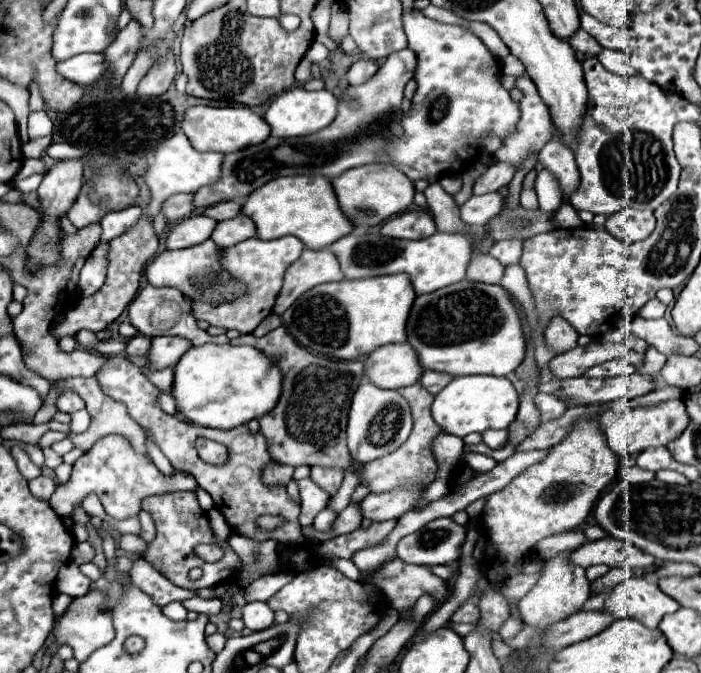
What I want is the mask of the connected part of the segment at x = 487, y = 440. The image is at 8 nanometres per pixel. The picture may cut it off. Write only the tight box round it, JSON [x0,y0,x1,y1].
[482,430,508,450]

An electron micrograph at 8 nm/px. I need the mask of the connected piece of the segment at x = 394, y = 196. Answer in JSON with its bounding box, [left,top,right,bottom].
[332,164,414,226]

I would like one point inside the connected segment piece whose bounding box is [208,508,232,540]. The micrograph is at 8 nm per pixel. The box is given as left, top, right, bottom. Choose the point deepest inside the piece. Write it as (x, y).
(219, 525)

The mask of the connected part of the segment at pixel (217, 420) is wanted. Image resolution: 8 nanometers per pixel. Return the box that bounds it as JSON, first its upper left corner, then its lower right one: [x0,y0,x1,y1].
[172,346,282,428]

